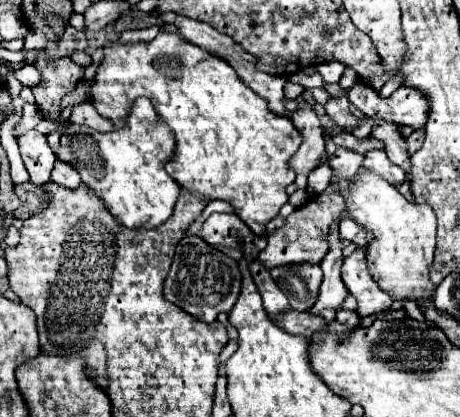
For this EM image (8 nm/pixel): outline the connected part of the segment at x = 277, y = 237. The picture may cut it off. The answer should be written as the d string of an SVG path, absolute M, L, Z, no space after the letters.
M326 188L322 194L312 198L308 204L296 208L288 218L286 224L278 230L274 230L268 236L266 248L260 252L260 262L270 270L276 266L284 264L300 264L300 262L310 262L310 264L320 264L320 260L328 252L328 232L330 224L342 214L346 208L346 202L342 200L342 192L334 192L334 188Z

